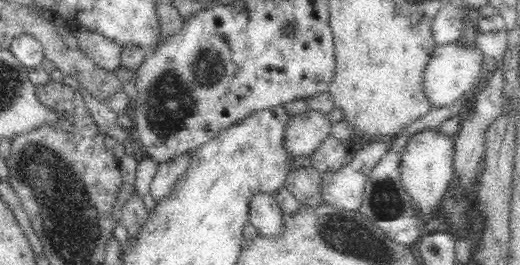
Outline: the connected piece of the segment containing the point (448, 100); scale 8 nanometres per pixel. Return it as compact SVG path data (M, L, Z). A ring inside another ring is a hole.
M456 43L437 45L422 70L422 89L431 108L450 106L458 99L464 98L464 94L474 86L480 74L480 60L482 60L480 49L464 49Z

